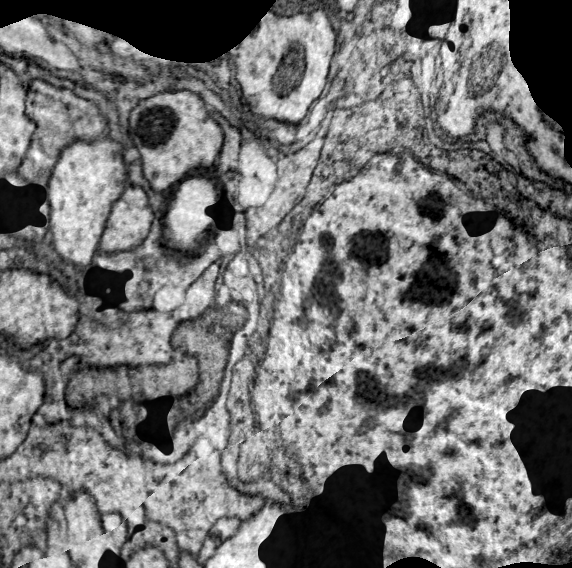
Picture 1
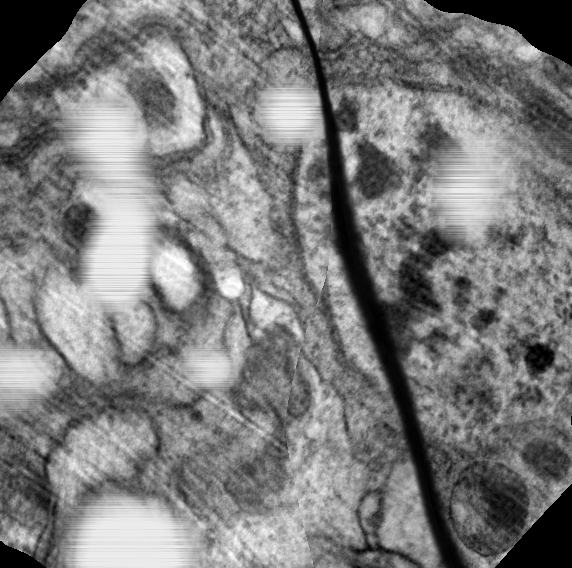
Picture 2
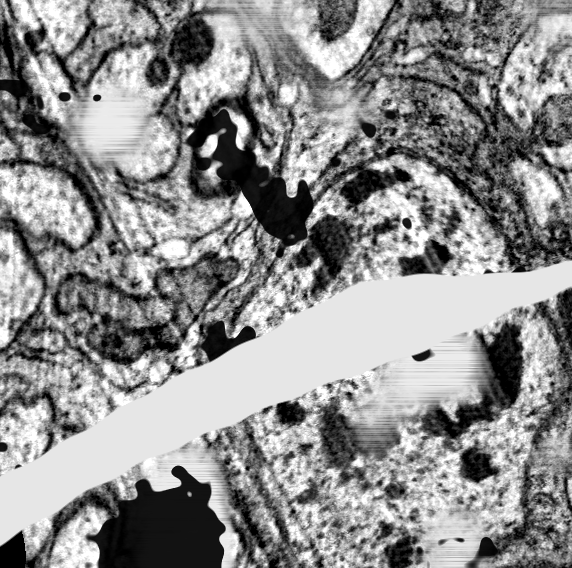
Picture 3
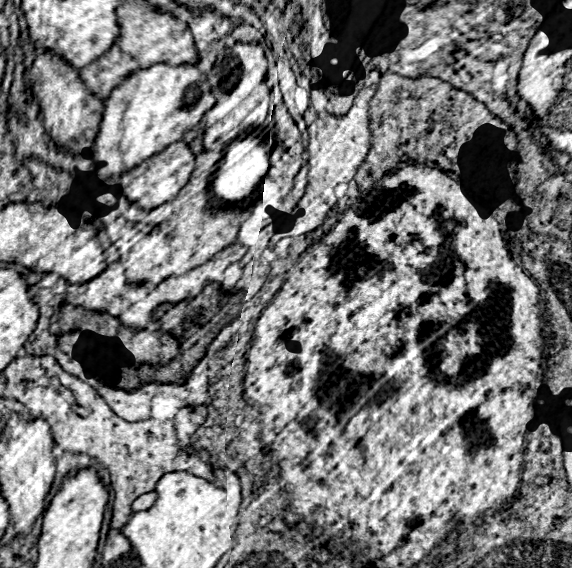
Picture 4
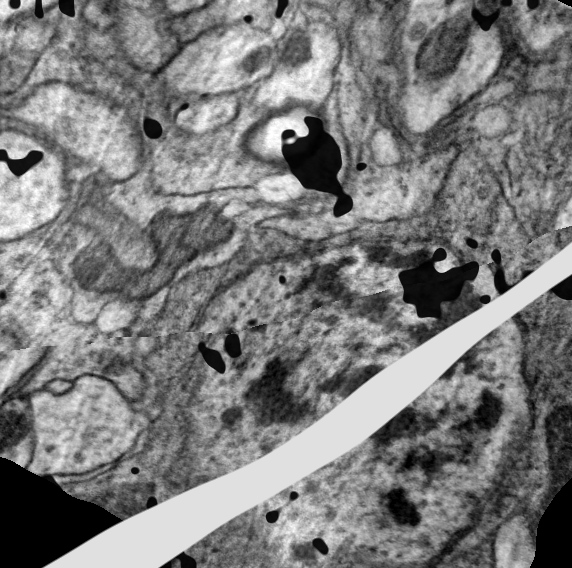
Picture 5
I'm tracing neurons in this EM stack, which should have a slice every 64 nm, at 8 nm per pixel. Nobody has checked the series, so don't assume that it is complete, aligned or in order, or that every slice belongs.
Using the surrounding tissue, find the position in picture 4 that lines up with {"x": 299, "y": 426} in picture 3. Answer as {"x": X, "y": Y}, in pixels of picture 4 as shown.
{"x": 292, "y": 379}

